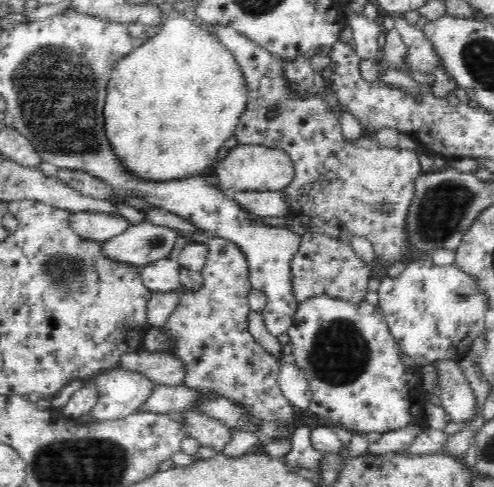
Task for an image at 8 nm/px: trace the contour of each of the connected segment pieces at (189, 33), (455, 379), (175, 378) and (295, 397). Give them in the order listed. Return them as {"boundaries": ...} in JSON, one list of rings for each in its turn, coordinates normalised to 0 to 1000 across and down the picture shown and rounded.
{"boundaries":[[[[352,27],[338,33],[334,49],[316,68],[300,68],[289,78],[289,90],[255,113],[239,136],[231,136],[223,168],[213,177],[213,207],[209,209],[209,283],[229,320],[237,324],[241,341],[257,349],[265,366],[289,370],[289,374],[348,374],[352,370],[377,370],[397,361],[415,361],[427,355],[437,339],[437,316],[449,304],[453,290],[474,275],[484,234],[498,222],[502,209],[500,177],[490,146],[476,125],[474,113],[443,84],[437,72],[421,66],[399,43]]],[[[899,737],[885,747],[891,760],[885,805],[893,819],[893,834],[919,871],[939,879],[939,871],[951,871],[968,854],[960,801],[927,743]]],[[[279,719],[241,731],[241,754],[294,772],[308,789],[356,793],[372,768],[368,745],[336,723],[300,725]]],[[[571,745],[561,782],[565,799],[587,830],[605,842],[617,842],[628,825],[630,809],[621,797],[617,772],[599,747]]]]}

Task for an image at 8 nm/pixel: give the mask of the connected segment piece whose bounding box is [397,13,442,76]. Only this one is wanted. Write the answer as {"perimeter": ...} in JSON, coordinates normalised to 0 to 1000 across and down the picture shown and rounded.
{"perimeter":[[[818,27],[808,29],[808,64],[814,82],[826,97],[826,129],[834,142],[846,142],[854,150],[866,150],[868,156],[877,156],[881,144],[895,136],[891,131],[891,119],[883,115],[874,90],[858,72],[856,57],[842,53],[842,49],[830,49]]]}

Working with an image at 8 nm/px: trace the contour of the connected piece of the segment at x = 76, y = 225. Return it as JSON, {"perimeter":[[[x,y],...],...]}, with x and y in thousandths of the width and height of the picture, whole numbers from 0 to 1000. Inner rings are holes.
{"perimeter":[[[184,435],[142,437],[136,448],[142,474],[170,495],[206,499],[219,489],[231,489],[263,464],[263,456],[243,444],[213,444]]]}

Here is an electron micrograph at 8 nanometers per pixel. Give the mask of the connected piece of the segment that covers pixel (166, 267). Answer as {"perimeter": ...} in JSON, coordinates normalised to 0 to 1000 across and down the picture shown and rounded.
{"perimeter":[[[330,534],[294,544],[281,554],[281,571],[287,583],[300,591],[304,606],[336,606],[352,600],[366,585],[360,575],[362,538]]]}

